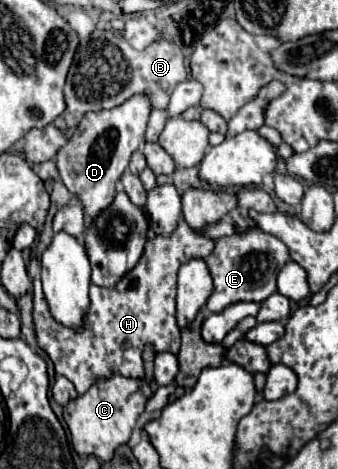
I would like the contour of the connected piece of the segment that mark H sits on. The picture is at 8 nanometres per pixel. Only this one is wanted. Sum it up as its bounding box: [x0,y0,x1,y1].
[28,220,214,394]

